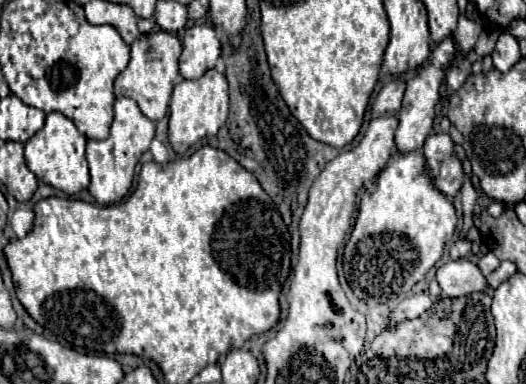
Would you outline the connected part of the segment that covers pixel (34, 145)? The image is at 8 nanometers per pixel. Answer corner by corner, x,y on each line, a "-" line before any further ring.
50,112
46,116
46,124
38,130
26,144
24,144
24,158
28,168
38,176
40,182
54,186
66,194
78,194
80,190
88,188
90,174
88,162
84,156
86,150
86,136
78,132
74,122
60,112

